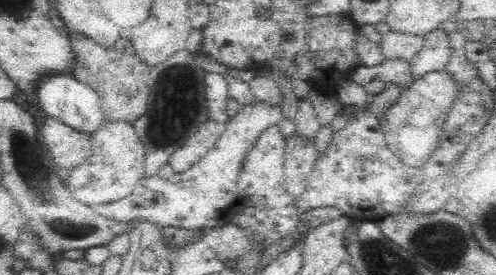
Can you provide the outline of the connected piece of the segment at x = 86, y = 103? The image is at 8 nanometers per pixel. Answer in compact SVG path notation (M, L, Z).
M51 74L45 76L39 80L35 97L33 107L39 115L53 117L75 131L93 135L105 122L101 100L97 92L92 87L78 82L73 75Z

